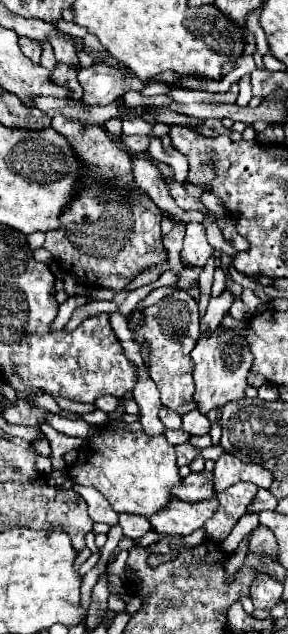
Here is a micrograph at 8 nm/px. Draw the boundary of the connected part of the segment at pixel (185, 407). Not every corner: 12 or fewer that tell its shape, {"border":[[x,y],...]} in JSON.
{"border":[[173,290],[145,308],[137,334],[151,348],[161,404],[193,402],[189,356],[201,334],[197,302]]}

